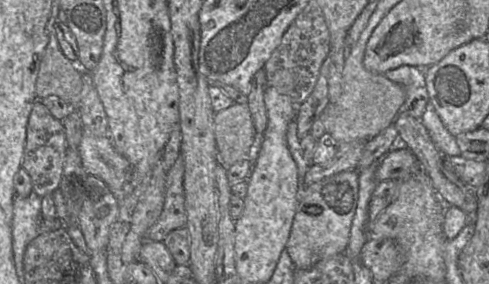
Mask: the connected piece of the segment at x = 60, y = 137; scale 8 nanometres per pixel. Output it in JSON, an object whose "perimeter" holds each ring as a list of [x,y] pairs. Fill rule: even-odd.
{"perimeter":[[[37,98],[28,118],[22,168],[29,174],[33,191],[40,198],[52,194],[59,187],[66,148],[67,143],[62,121],[54,118],[41,99]]]}

